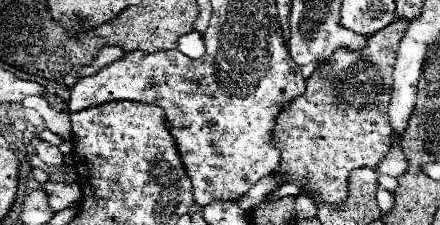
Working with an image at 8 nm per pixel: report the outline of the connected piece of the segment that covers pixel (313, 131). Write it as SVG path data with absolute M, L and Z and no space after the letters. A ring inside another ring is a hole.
M395 19L385 29L369 35L363 49L337 49L307 79L307 91L279 113L273 145L281 153L275 175L283 183L305 181L303 195L317 195L321 203L339 207L349 195L349 173L383 161L393 143L393 127L387 115L393 91L393 63L407 25L407 19Z

